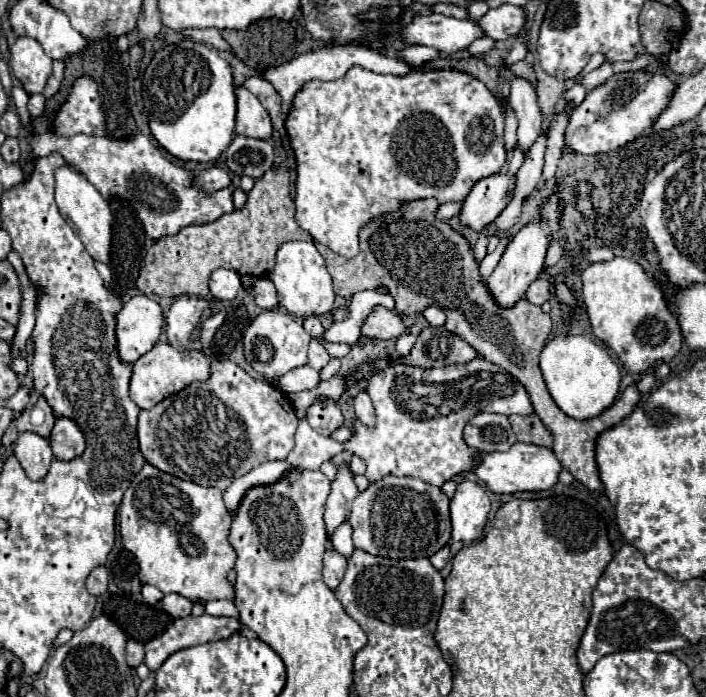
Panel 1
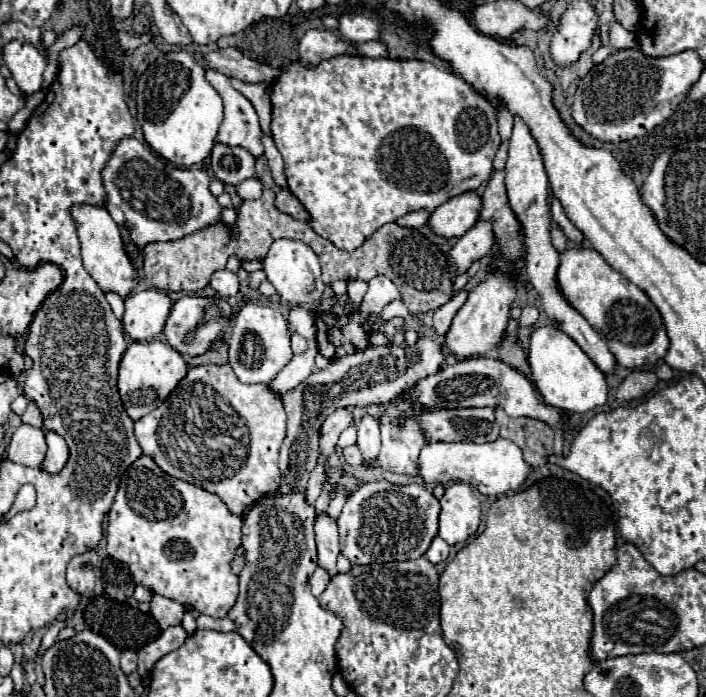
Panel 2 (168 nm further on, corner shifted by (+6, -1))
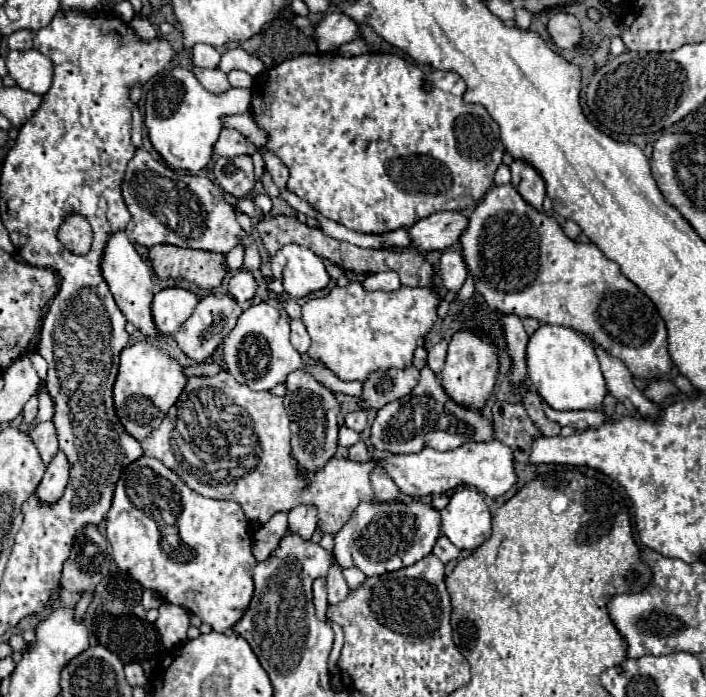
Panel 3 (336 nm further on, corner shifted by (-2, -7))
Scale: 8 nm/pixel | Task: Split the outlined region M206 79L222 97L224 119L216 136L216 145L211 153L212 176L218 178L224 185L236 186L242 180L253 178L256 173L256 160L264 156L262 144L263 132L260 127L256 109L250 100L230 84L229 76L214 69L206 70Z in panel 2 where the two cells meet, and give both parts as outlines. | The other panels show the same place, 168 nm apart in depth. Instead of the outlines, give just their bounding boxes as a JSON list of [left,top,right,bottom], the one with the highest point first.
[[206,69,264,159],[210,142,257,186]]

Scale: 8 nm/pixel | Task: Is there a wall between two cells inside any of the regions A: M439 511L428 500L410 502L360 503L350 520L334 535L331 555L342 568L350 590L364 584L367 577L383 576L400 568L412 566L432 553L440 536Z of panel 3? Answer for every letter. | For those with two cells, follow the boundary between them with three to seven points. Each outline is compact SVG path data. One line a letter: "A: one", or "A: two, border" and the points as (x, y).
A: two, border (342, 569), (348, 566), (355, 566), (367, 576)

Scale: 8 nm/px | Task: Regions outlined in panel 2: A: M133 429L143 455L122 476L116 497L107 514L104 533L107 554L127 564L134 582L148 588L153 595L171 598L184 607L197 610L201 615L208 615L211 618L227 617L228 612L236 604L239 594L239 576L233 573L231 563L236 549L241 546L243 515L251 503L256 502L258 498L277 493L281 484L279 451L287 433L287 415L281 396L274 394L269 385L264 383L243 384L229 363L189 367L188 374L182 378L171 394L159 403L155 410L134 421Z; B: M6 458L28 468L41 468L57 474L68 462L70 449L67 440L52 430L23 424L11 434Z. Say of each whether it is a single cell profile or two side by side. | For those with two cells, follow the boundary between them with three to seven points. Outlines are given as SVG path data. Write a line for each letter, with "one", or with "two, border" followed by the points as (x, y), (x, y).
A: two, border (143, 455), (147, 455), (172, 476), (184, 479), (215, 493), (230, 512), (242, 517)
B: two, border (44, 430), (46, 451), (41, 467)

